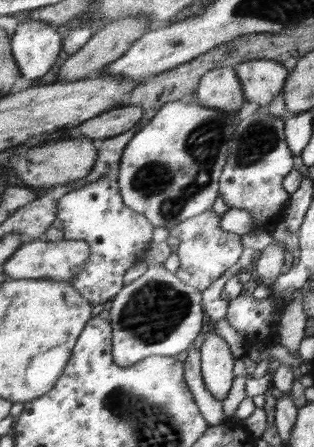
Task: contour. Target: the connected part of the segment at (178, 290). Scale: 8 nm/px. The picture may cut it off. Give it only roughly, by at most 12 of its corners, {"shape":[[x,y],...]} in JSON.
{"shape":[[162,263],[112,299],[113,356],[129,367],[176,356],[203,329],[199,288]]}

